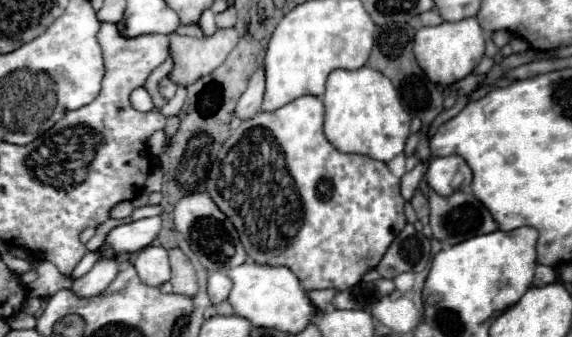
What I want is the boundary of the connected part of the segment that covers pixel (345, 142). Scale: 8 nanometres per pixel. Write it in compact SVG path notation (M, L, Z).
M363 66L359 70L333 70L327 78L325 104L325 136L341 152L365 154L369 158L389 162L403 152L409 138L411 114L405 112L401 98L387 76Z

